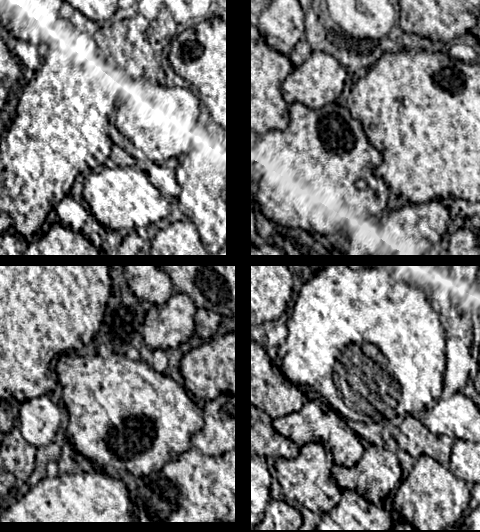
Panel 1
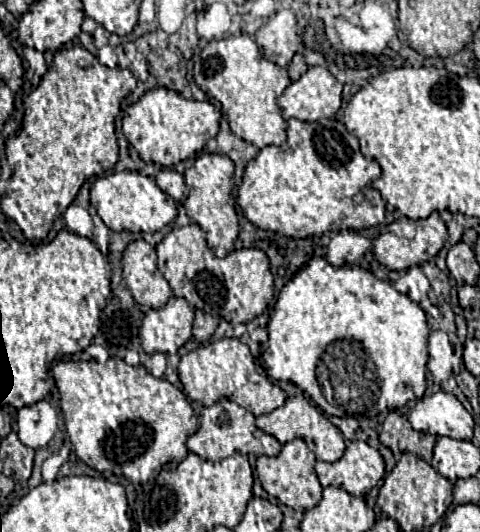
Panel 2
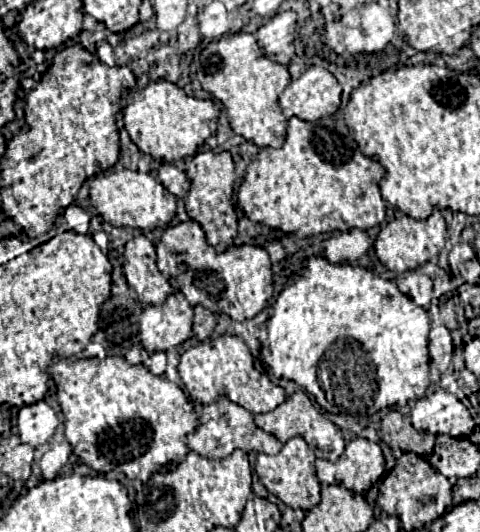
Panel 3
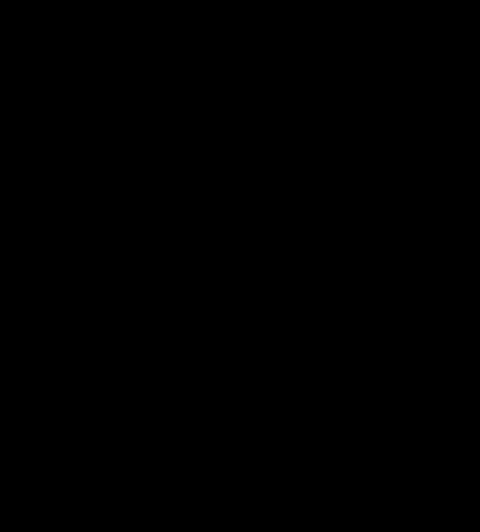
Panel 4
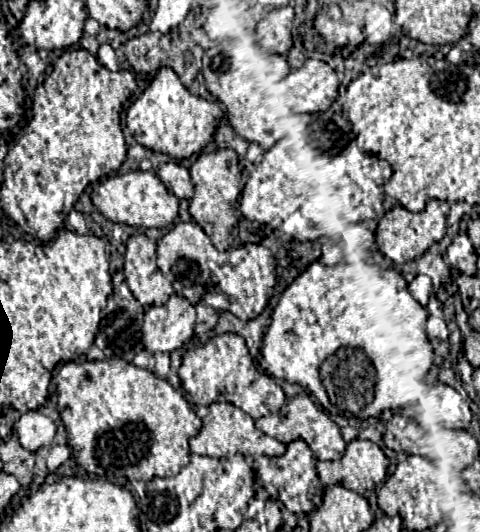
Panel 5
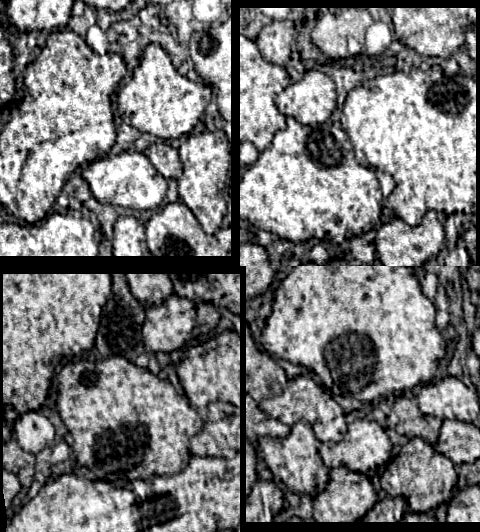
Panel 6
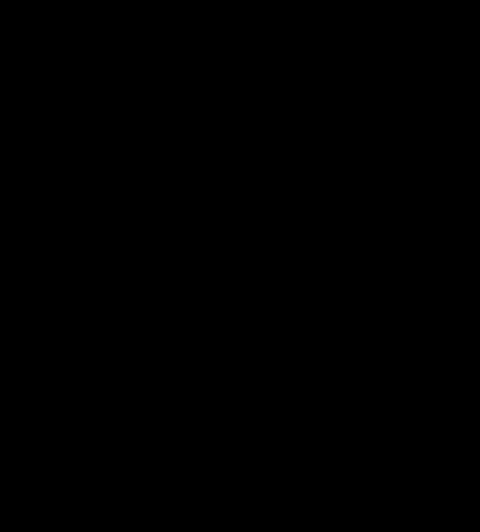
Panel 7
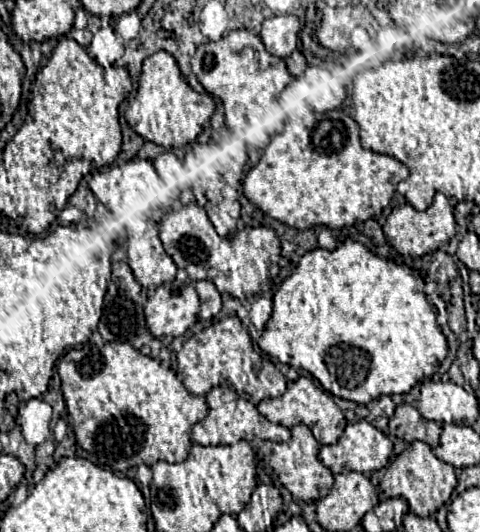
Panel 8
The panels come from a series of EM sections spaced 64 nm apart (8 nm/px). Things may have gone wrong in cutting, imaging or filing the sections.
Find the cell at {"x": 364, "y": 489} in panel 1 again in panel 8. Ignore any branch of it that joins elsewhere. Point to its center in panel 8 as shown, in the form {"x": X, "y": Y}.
{"x": 363, "y": 448}

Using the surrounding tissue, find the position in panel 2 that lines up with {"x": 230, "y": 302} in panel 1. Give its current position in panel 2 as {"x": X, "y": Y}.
{"x": 228, "y": 308}

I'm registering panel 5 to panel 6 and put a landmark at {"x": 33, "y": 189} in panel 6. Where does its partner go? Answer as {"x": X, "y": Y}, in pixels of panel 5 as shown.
{"x": 44, "y": 205}

